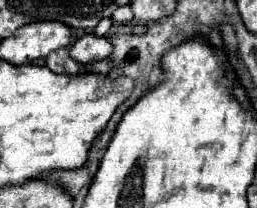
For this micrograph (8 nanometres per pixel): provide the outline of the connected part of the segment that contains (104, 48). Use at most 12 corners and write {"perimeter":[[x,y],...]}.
{"perimeter":[[85,34],[69,46],[69,56],[85,66],[107,58],[107,38]]}

